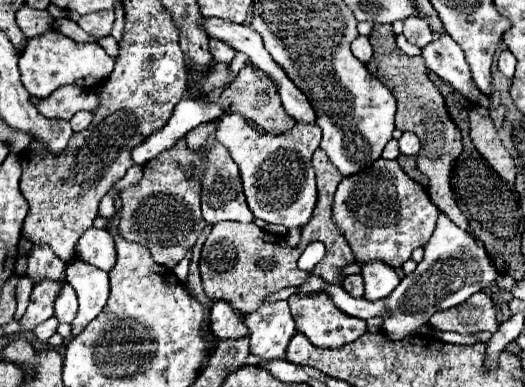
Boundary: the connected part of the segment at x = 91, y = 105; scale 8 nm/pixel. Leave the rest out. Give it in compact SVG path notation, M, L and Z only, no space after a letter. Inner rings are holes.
M62 86L36 104L36 110L44 118L60 118L60 120L70 120L78 110L92 112L94 108L96 108L96 94L80 86Z

